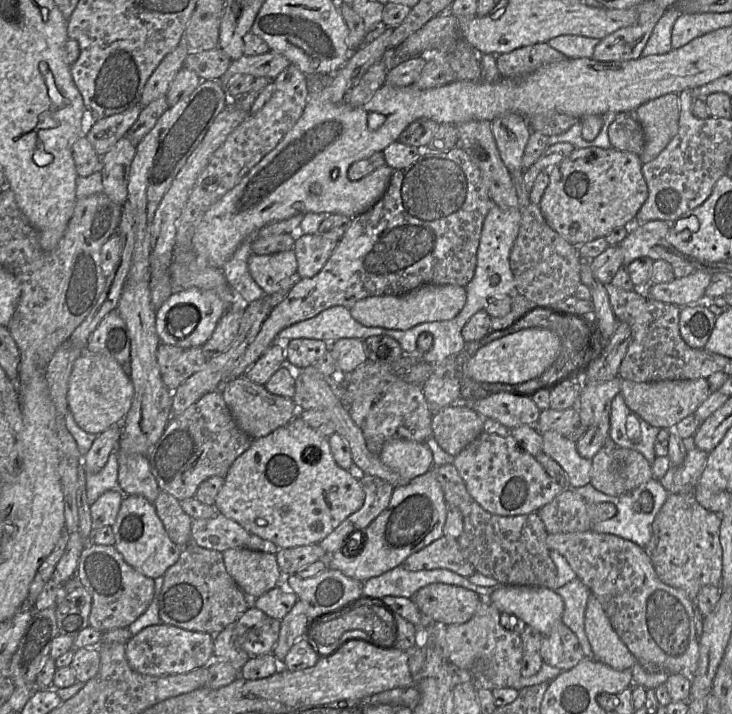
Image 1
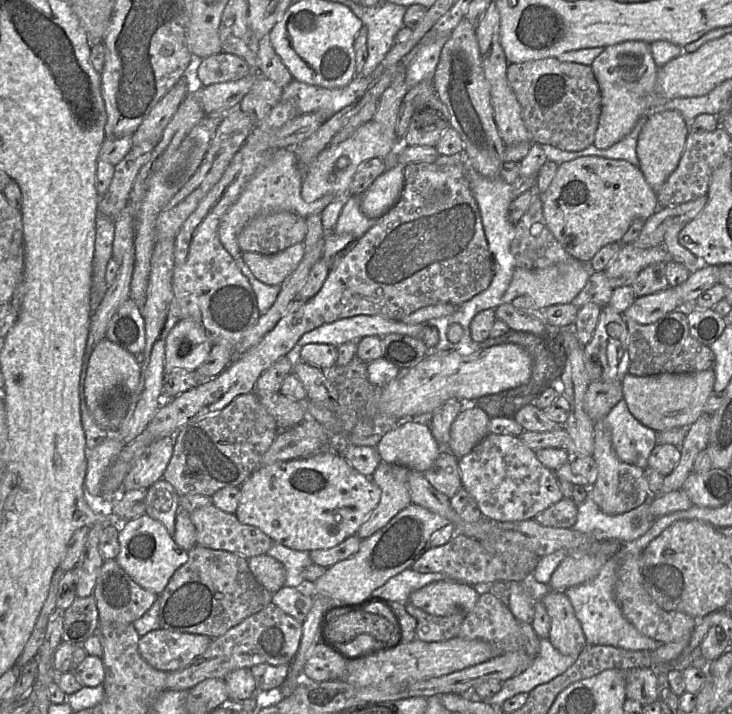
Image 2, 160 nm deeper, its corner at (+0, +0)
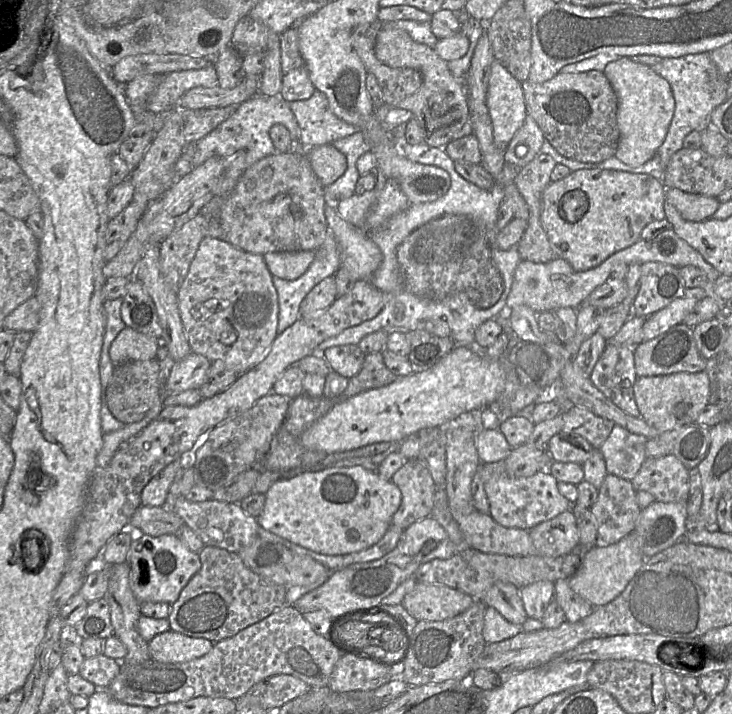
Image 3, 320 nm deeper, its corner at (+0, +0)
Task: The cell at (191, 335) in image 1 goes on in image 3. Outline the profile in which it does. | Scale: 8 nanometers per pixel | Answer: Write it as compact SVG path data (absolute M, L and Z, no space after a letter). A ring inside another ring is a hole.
M194 352L182 360L173 362L165 384L167 394L177 394L190 389L199 390L211 363L205 356Z

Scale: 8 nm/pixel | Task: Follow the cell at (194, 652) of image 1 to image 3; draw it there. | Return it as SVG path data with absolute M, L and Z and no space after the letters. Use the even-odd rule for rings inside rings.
M172 630L154 636L148 642L150 658L163 663L182 663L200 658L213 647L206 638L194 638Z

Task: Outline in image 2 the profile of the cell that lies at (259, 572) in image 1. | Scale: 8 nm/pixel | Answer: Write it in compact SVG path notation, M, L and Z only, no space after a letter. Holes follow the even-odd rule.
M260 555L249 558L248 566L257 582L272 594L285 586L286 570L273 557Z

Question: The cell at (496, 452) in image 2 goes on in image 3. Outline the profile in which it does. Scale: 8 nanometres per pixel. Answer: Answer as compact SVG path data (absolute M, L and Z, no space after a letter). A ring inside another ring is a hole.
M504 460L481 465L484 488L489 501L489 514L504 527L529 531L571 509L571 503L559 492L558 481L549 471L542 470L530 477L512 477L506 471Z

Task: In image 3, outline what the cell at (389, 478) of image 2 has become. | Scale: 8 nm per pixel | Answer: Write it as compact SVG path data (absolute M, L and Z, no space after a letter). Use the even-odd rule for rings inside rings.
M407 460L393 475L391 482L402 494L401 504L392 518L392 526L406 529L431 516L436 485L429 470L420 461Z

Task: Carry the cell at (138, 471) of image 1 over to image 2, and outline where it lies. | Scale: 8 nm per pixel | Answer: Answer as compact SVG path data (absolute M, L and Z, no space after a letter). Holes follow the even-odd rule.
M164 478L147 489L146 513L161 522L172 536L175 530L176 514L180 508L179 494Z

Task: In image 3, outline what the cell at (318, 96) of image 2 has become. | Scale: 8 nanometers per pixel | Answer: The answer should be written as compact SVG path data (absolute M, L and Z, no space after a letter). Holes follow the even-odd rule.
M316 90L306 100L290 102L289 107L301 130L300 144L309 150L332 144L358 131L333 113L326 95L320 91Z

